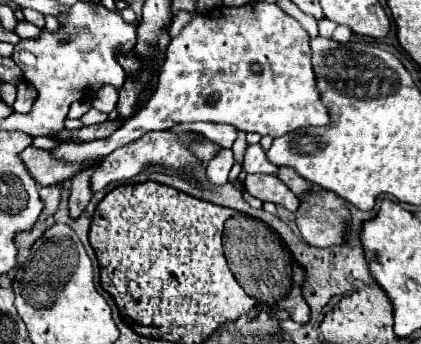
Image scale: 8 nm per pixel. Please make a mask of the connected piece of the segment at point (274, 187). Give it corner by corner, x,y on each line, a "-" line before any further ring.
247,174
245,190
261,202
281,204
291,212
299,208
299,198
273,174

